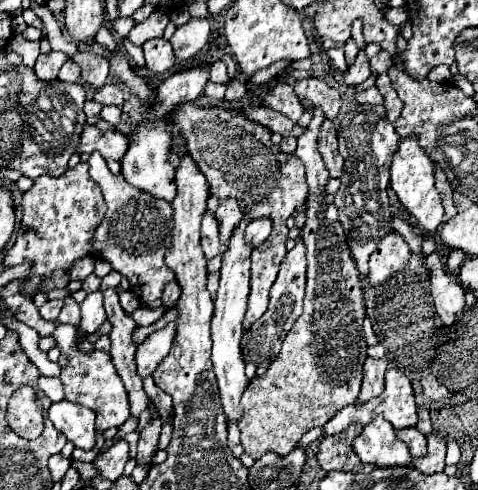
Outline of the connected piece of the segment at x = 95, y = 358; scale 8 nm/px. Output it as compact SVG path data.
M58 324L52 336L56 338L62 354L66 354L70 358L68 366L62 368L62 374L60 374L60 380L64 384L64 392L66 392L66 400L94 410L98 430L106 430L106 428L114 428L114 426L120 428L130 418L130 402L128 402L124 382L120 380L118 372L114 370L110 356L106 352L98 352L98 350L94 350L92 354L86 354L80 348L76 348L72 324Z

